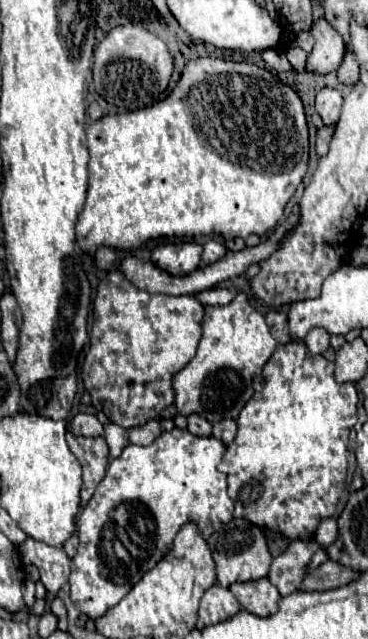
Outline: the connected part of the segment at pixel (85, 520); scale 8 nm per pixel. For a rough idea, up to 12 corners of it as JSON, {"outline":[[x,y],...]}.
{"outline":[[127,445],[79,515],[71,601],[117,605],[233,519],[225,445]]}

